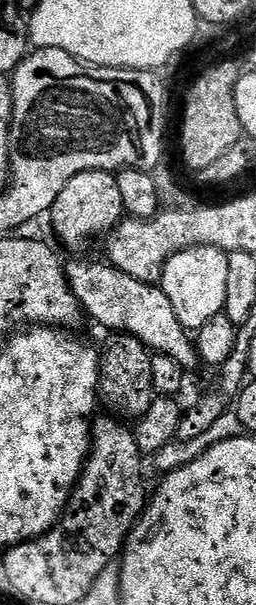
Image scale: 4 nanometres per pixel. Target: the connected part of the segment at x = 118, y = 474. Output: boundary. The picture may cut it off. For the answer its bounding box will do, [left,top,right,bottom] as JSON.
[74,417,150,539]

